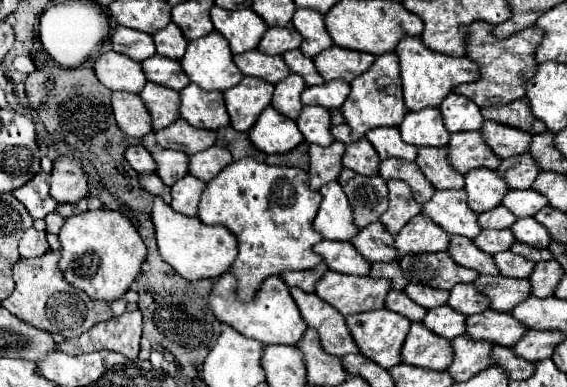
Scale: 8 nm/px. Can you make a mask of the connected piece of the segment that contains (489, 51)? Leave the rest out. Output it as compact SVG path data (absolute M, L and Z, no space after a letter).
M477 21L469 27L467 33L467 57L477 61L481 67L481 77L475 83L465 83L455 89L455 93L461 93L475 101L479 107L491 107L491 105L507 105L515 99L525 97L527 81L537 73L537 61L535 61L535 49L539 47L543 39L543 31L537 27L523 29L521 33L515 33L509 39L497 39L493 37L493 25L485 21Z

